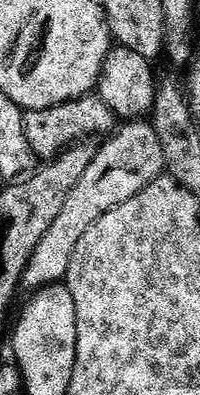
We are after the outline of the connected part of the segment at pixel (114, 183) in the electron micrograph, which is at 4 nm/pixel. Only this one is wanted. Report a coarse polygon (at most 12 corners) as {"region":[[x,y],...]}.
{"region":[[153,122],[99,146],[36,245],[23,288],[63,282],[80,237],[166,171]]}

